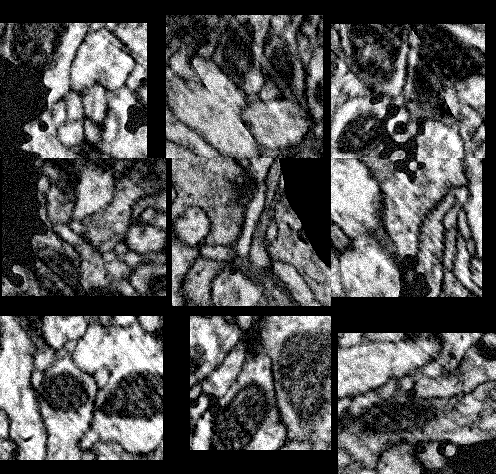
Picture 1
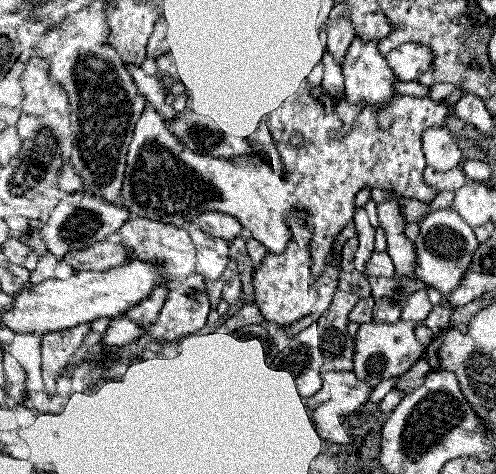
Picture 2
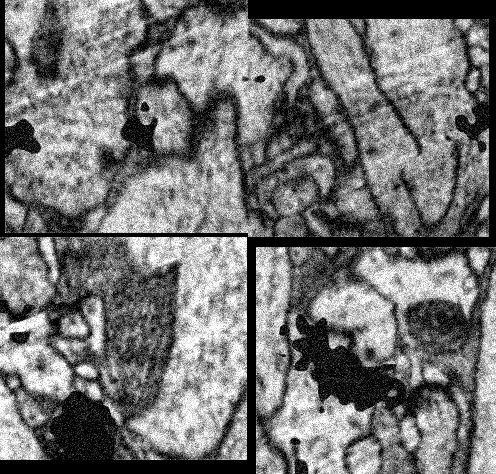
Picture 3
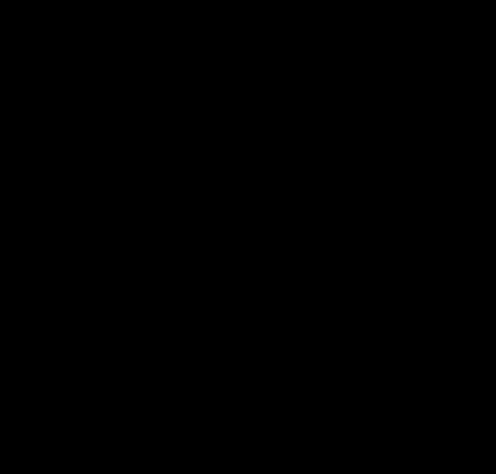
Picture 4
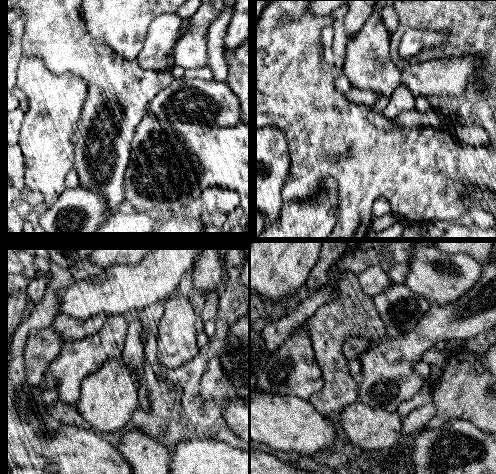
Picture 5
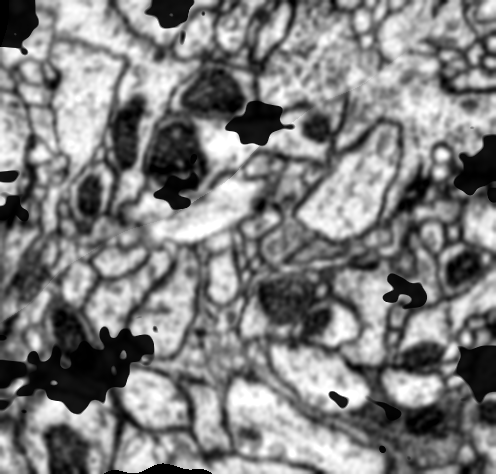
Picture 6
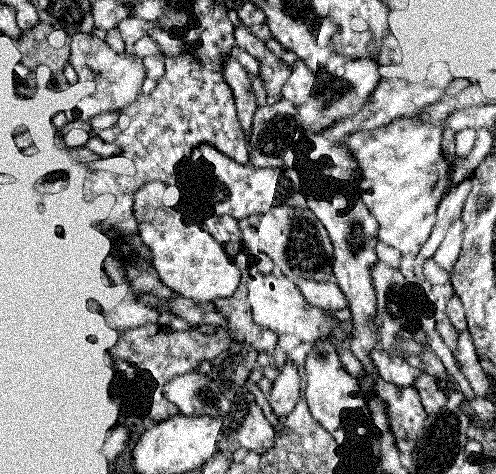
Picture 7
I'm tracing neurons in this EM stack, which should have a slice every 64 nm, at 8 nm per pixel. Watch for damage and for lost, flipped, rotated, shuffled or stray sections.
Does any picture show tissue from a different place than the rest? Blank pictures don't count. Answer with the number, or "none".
3

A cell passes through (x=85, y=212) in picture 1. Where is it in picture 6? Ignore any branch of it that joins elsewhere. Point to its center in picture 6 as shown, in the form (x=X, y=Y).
(x=198, y=43)

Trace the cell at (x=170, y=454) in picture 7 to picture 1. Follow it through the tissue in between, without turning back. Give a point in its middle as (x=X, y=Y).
(x=222, y=121)

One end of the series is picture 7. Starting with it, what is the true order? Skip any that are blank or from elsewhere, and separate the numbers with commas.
7, 6, 5, 2, 1

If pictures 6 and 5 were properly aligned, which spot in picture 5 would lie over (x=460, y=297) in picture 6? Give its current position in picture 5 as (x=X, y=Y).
(x=405, y=330)

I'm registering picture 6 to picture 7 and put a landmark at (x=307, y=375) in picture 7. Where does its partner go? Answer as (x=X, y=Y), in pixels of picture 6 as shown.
(x=203, y=275)

